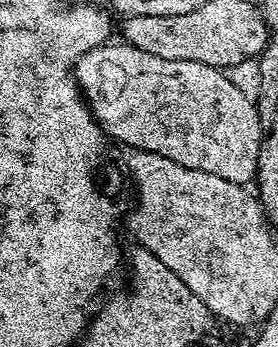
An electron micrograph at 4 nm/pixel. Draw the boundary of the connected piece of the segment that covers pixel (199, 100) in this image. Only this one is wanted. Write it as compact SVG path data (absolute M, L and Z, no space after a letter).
M110 41L101 46L83 53L83 57L77 60L75 78L78 87L81 88L85 102L89 104L89 110L97 119L101 130L105 132L110 140L118 139L129 149L139 151L150 151L159 153L159 157L167 157L179 165L187 165L187 169L203 169L203 173L215 173L215 177L223 177L227 181L235 181L242 185L249 185L257 178L257 158L261 148L261 126L259 125L259 113L256 102L245 96L245 91L237 83L228 79L226 72L219 67L212 67L199 61L166 61L163 57L154 57L151 53L143 53L143 49L135 49L124 41Z

